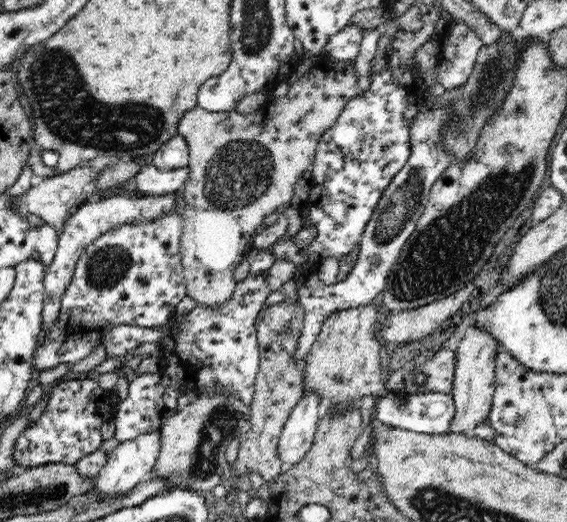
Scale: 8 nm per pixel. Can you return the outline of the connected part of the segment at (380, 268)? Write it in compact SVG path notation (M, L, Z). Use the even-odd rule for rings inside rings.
M445 97L442 99L442 108L426 110L424 105L420 114L414 119L410 129L411 155L409 161L394 176L390 188L384 191L374 209L374 216L360 238L360 252L356 265L350 270L346 279L327 287L319 280L317 273L312 272L306 278L306 282L297 281L298 297L305 310L304 326L299 336L298 350L296 350L298 361L305 361L310 353L311 346L320 332L322 320L326 319L326 316L330 316L336 310L356 308L360 304L378 300L385 290L389 270L396 263L408 238L414 233L417 221L427 205L432 185L454 161L454 157L444 151L444 147L440 145L442 144L440 130L442 126L448 124L448 120L450 120L450 115L446 113Z

